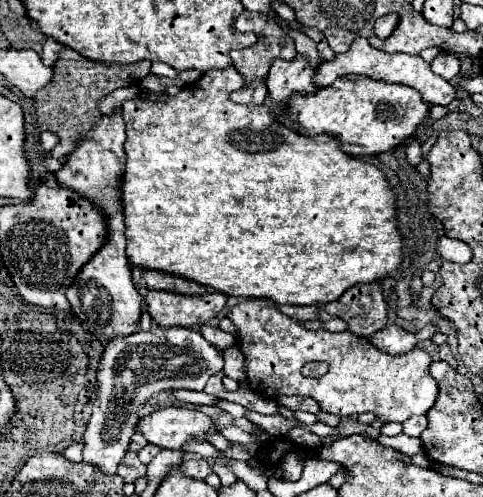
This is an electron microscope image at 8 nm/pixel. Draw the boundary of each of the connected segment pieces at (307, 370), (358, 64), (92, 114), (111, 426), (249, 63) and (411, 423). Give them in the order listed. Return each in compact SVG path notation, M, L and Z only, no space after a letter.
M308 362L304 368L302 368L302 374L308 376L308 378L316 378L316 376L322 376L326 372L326 366L322 362Z
M356 38L348 52L344 54L336 54L332 60L324 60L314 74L314 84L318 88L322 86L330 86L338 76L346 76L346 74L360 74L360 76L368 76L372 80L382 80L382 82L390 82L390 84L404 84L410 88L416 88L422 98L430 104L440 104L446 106L456 98L456 88L444 80L442 76L434 74L430 70L430 64L424 62L420 56L410 56L410 54L386 54L382 50L376 50L368 44L368 40L364 38Z
M64 48L58 52L58 60L52 70L52 84L36 92L32 100L36 108L38 128L58 134L59 143L55 146L55 158L60 159L70 154L74 150L74 142L78 142L100 120L102 114L96 108L98 100L102 100L116 88L124 88L134 84L136 80L146 78L150 72L150 62L142 60L136 64L98 64L80 56L72 48Z
M154 324L150 332L136 332L126 338L114 338L106 346L96 372L98 384L94 390L92 416L84 432L84 462L100 468L104 474L114 474L140 420L138 410L152 394L176 388L202 390L208 378L220 370L222 352L192 328L174 326L164 330Z
M244 10L242 16L238 16L238 18L234 20L234 30L238 30L238 32L254 32L254 34L258 36L258 40L256 40L254 46L244 48L244 50L232 50L232 52L230 52L232 66L234 66L244 78L245 88L256 78L266 80L272 60L276 60L276 58L282 58L282 60L292 60L292 58L296 58L294 40L292 40L272 18L268 18L266 14Z
M412 416L412 418L408 418L404 422L404 434L408 434L408 436L420 436L424 432L426 424L428 424L426 416Z

